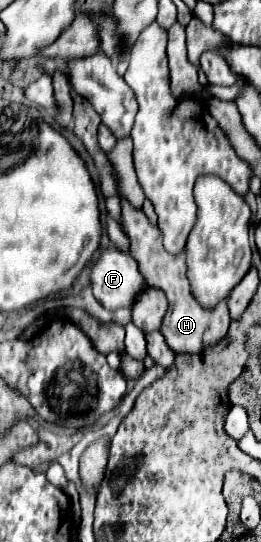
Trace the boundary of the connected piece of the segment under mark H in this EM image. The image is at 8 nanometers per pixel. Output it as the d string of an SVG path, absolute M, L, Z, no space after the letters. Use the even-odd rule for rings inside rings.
M122 200L122 220L126 226L126 232L132 240L132 256L136 258L140 272L146 276L146 283L160 290L164 290L170 308L168 314L164 318L164 326L162 326L162 334L168 342L168 346L174 352L188 352L188 354L198 354L202 350L206 350L208 346L214 346L216 342L220 342L230 326L230 316L228 316L228 308L226 302L220 302L220 306L216 306L214 310L204 310L192 296L188 278L186 278L186 266L184 266L184 256L172 256L162 248L162 234L158 230L158 226L152 226L148 222L148 218L144 216L144 212L134 210L126 200Z

